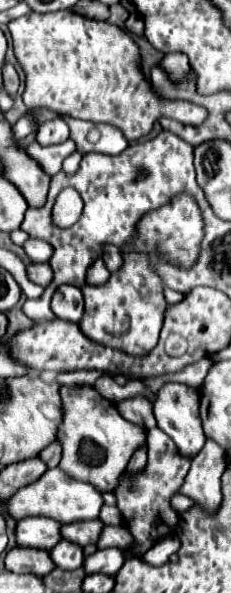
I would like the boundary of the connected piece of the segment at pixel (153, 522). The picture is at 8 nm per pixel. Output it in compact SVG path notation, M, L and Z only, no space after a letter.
M158 427L150 429L148 431L148 463L144 471L134 475L134 479L122 477L118 489L114 491L124 523L134 537L134 545L126 551L126 557L146 553L160 537L166 537L176 531L178 513L170 507L170 497L178 493L178 487L184 483L188 469L190 469L190 459L178 455L178 449L174 447L174 443L170 443L170 437L164 431L158 431Z

